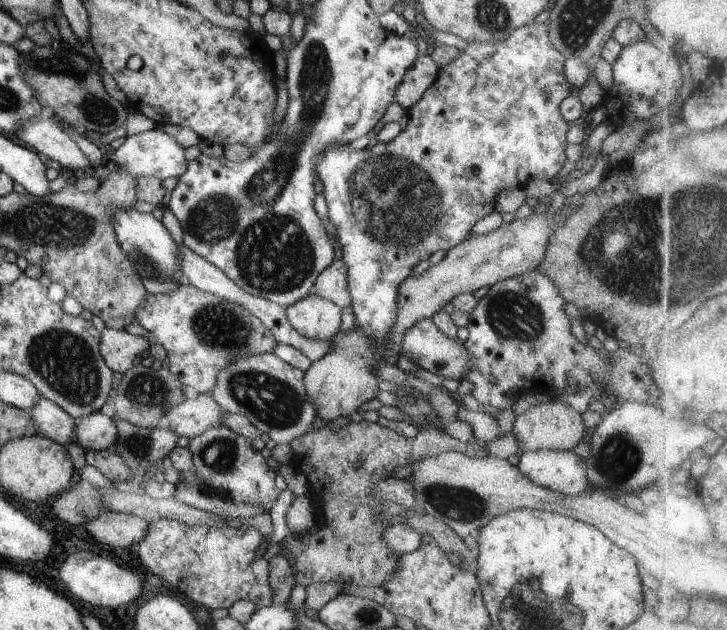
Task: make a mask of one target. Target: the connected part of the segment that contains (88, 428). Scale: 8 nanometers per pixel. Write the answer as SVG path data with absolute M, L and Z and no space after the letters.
M95 412L78 420L76 434L76 444L85 451L103 451L115 446L117 426L112 418Z

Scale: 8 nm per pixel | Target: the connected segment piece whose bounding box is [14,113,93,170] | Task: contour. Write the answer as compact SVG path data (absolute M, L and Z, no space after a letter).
M49 113L29 120L14 135L22 144L34 148L38 154L44 154L64 168L70 170L88 170L93 168L92 161L78 148L74 139L56 122Z

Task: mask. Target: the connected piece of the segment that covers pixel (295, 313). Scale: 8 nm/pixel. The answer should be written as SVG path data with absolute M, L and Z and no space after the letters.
M316 293L294 301L285 313L289 323L308 338L328 340L340 332L342 309Z

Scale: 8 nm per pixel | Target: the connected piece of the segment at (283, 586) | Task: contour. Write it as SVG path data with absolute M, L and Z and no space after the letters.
M282 554L274 555L268 561L268 572L268 582L273 588L273 604L289 602L290 592L297 582L288 559Z

